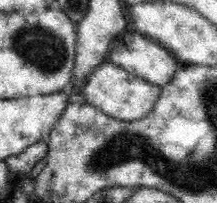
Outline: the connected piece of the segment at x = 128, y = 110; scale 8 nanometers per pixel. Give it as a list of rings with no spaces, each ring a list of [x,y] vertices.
[[[105,60],[103,64],[93,70],[93,73],[89,74],[81,94],[85,96],[87,103],[99,108],[107,116],[131,122],[141,120],[153,110],[161,91],[162,87],[137,78],[135,75],[127,73],[123,68],[115,67],[111,62]]]

